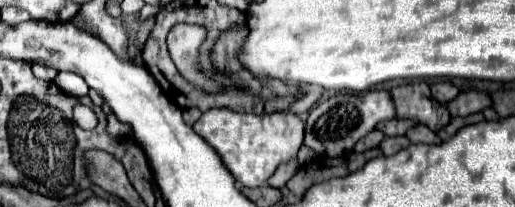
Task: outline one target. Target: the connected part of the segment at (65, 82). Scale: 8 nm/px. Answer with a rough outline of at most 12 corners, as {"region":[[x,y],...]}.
{"region":[[58,74],[62,92],[76,98],[88,94],[88,84],[78,74]]}

